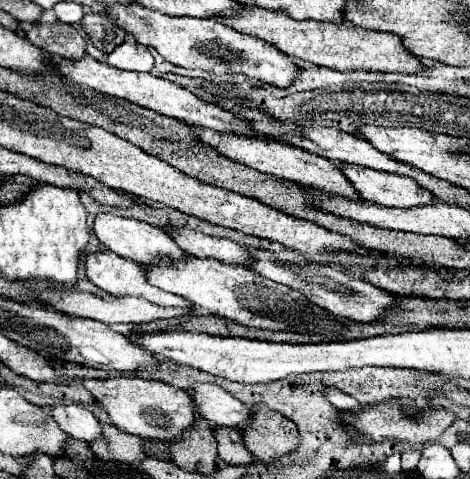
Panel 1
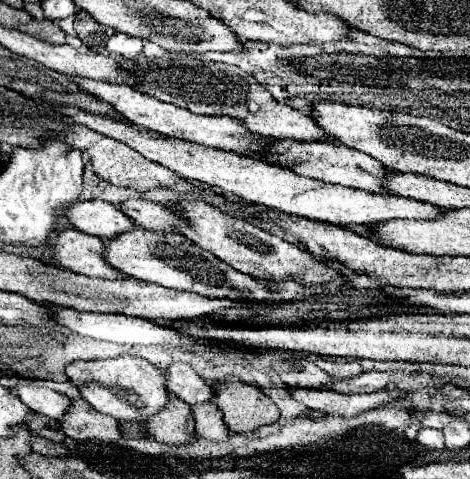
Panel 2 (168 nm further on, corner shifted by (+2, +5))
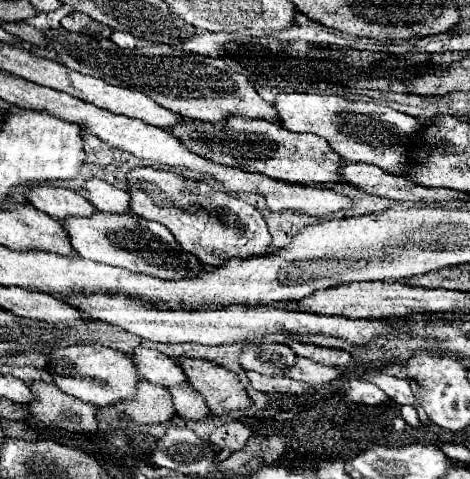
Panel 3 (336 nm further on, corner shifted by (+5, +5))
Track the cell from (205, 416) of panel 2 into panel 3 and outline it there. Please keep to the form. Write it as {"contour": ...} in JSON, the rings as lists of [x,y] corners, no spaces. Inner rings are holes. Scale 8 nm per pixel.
{"contour":[[[189,382],[169,388],[169,394],[173,396],[175,412],[181,418],[185,418],[185,420],[203,420],[205,416],[209,416],[209,408],[207,408],[203,396],[197,394],[197,390],[193,386],[189,386]]]}

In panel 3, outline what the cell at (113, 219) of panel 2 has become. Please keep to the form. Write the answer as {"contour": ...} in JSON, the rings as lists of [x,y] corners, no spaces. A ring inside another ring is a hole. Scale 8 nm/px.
{"contour":[[[37,184],[25,192],[25,198],[37,210],[49,214],[55,220],[63,220],[67,216],[91,216],[95,212],[95,208],[83,196],[67,188]]]}

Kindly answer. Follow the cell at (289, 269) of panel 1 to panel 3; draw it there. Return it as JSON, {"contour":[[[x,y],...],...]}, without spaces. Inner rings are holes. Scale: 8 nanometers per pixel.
{"contour":[[[143,166],[127,172],[127,192],[133,214],[169,228],[177,244],[197,256],[205,266],[219,266],[231,258],[261,256],[269,248],[271,236],[261,212],[249,202],[213,188],[209,182],[187,180],[171,170]]]}

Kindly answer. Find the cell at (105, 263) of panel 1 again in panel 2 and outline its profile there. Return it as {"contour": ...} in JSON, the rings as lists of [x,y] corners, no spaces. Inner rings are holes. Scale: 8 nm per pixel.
{"contour":[[[76,228],[62,230],[52,244],[52,252],[56,262],[70,272],[92,276],[92,278],[106,278],[106,280],[122,280],[128,276],[120,276],[116,268],[104,260],[104,240],[84,234]]]}

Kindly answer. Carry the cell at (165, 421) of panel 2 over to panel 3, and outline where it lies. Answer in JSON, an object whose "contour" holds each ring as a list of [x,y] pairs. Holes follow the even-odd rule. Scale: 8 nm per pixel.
{"contour":[[[139,380],[135,396],[123,400],[121,404],[123,412],[139,424],[161,424],[175,416],[169,392],[163,386],[155,386],[145,380]]]}

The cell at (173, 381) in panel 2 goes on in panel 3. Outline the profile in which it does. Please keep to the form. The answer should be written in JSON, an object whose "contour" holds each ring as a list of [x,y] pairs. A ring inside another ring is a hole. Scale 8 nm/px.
{"contour":[[[137,346],[133,350],[133,364],[135,364],[141,380],[147,380],[147,382],[153,382],[153,384],[159,384],[165,388],[185,382],[185,374],[183,374],[181,366],[157,350]]]}

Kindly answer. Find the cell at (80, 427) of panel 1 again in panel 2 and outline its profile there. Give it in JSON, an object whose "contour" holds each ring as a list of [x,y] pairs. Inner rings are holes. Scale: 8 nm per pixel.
{"contour":[[[20,386],[14,390],[18,394],[18,398],[36,414],[54,418],[54,420],[62,420],[64,414],[68,412],[70,406],[70,398],[48,390],[48,388],[36,388],[36,386]]]}

